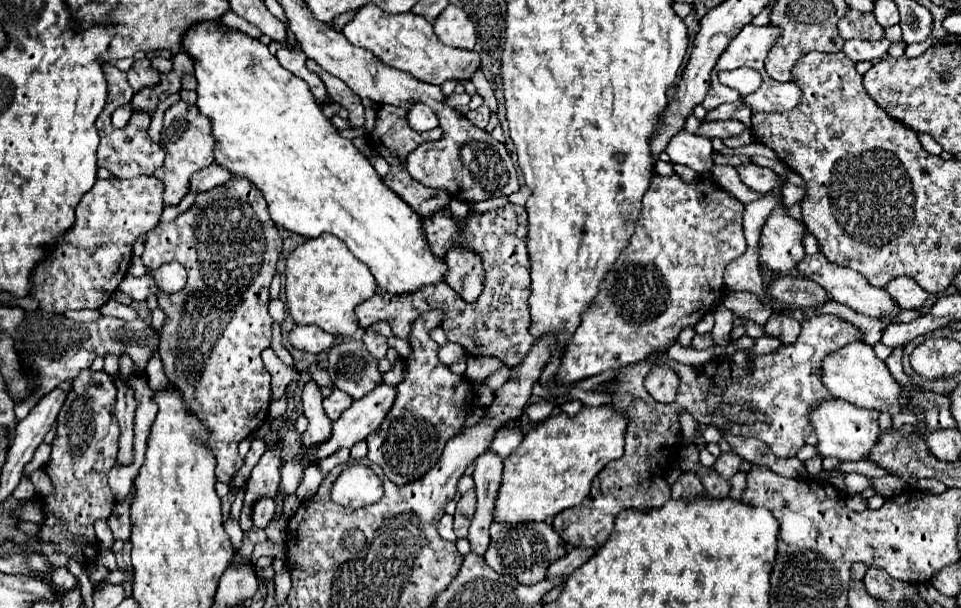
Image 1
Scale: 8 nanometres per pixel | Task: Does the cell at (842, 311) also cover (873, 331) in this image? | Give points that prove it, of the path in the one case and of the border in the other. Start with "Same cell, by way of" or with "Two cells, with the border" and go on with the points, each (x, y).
Same cell, by way of (862, 320)

